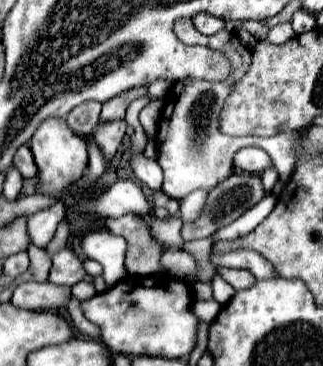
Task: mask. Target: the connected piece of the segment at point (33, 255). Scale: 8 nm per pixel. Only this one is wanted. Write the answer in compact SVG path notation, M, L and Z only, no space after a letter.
M32 243L29 244L27 254L30 258L29 269L19 275L17 279L23 283L23 281L45 281L49 271L51 271L51 257L45 249L39 249Z

